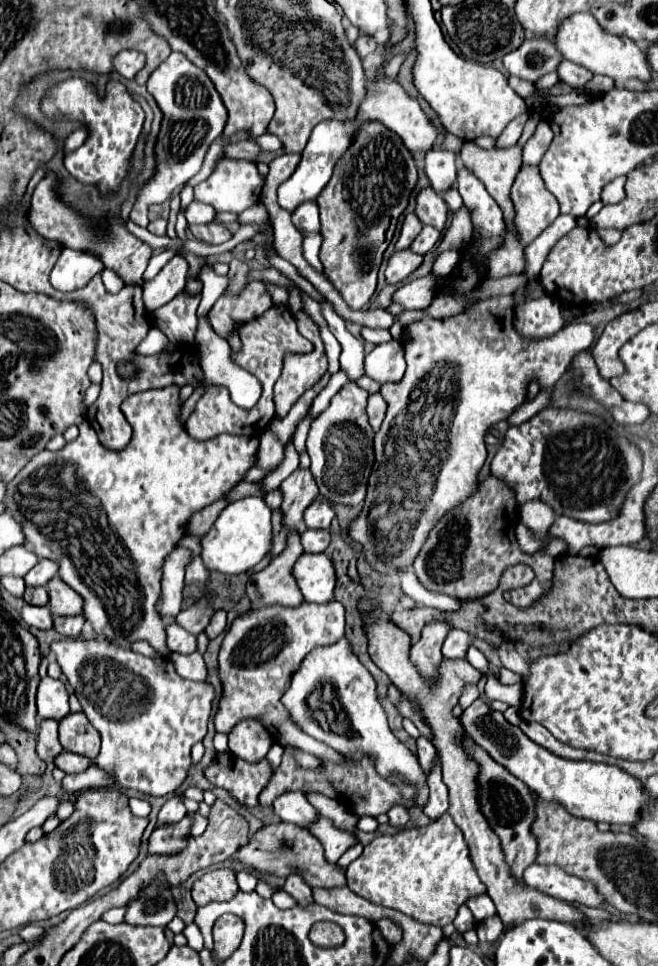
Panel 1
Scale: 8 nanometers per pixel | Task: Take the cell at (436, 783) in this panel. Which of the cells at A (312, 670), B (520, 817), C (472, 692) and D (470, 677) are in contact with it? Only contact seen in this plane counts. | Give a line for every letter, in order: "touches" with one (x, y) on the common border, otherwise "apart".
A: touches (427, 792)
B: apart
C: apart
D: touches (444, 782)

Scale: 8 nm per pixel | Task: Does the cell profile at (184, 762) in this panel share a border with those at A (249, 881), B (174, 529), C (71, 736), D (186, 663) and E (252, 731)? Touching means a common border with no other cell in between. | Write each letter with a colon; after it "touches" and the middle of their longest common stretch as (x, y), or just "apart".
A: apart
B: touches (114, 642)
C: touches (96, 731)
D: touches (180, 675)
E: apart

